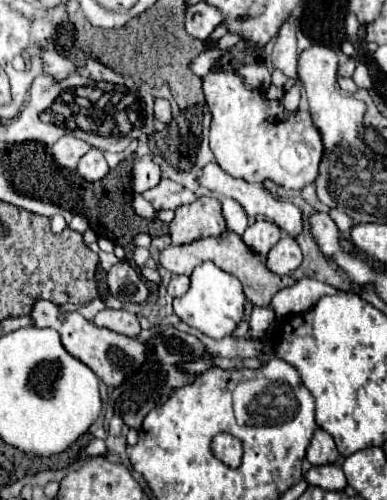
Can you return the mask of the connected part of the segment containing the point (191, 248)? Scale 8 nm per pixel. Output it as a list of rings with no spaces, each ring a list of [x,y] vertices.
[[[225,232],[223,236],[219,238],[201,238],[201,240],[195,240],[191,244],[183,244],[183,246],[169,246],[161,252],[161,258],[159,262],[173,274],[191,274],[195,266],[199,266],[201,262],[207,262],[211,260],[215,266],[219,266],[221,270],[237,276],[241,282],[243,282],[243,288],[245,288],[245,296],[257,304],[257,306],[267,306],[273,298],[273,294],[277,294],[281,288],[285,286],[291,286],[295,284],[295,280],[291,276],[279,276],[279,274],[273,274],[269,268],[267,268],[267,258],[261,256],[261,254],[255,254],[251,248],[247,248],[247,244],[241,240],[241,236],[233,234],[233,232]]]

